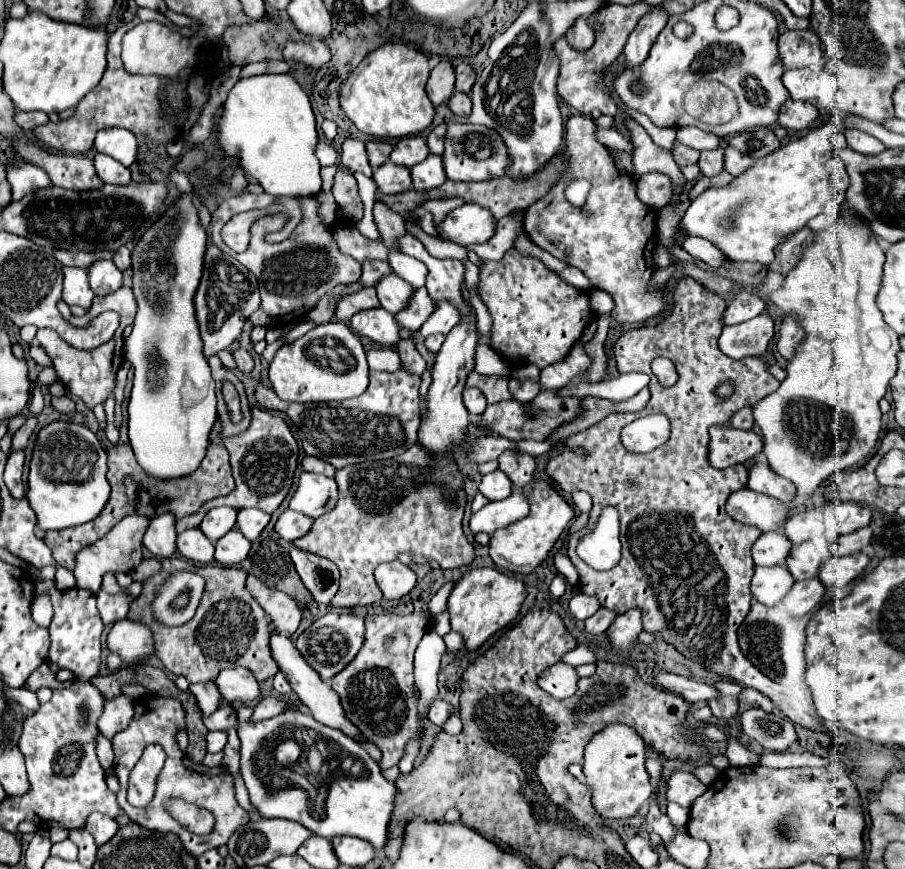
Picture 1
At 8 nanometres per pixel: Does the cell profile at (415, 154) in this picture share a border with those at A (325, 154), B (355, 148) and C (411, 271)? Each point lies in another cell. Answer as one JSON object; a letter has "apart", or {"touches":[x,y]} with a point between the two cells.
{"A":"apart","B":"apart","C":"apart"}

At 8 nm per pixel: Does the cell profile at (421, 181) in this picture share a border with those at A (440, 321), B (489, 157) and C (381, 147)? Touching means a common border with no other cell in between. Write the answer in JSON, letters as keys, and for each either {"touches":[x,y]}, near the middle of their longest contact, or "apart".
{"A":"apart","B":{"touches":[443,168]},"C":"apart"}

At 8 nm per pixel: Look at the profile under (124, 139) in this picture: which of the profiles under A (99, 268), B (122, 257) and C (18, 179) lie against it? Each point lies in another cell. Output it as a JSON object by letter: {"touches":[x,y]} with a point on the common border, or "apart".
{"A":"apart","B":"apart","C":"apart"}

